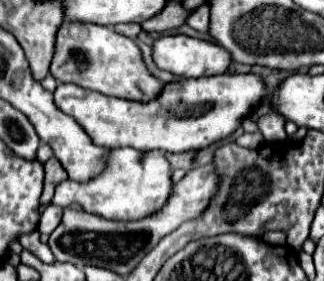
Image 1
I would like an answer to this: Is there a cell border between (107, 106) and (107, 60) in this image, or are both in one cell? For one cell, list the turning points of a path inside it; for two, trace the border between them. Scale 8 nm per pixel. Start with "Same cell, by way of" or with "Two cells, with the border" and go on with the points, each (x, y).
Two cells, with the border (68, 83), (75, 83), (77, 86), (84, 87), (84, 89), (97, 91), (99, 94), (109, 95), (110, 97), (147, 102)

